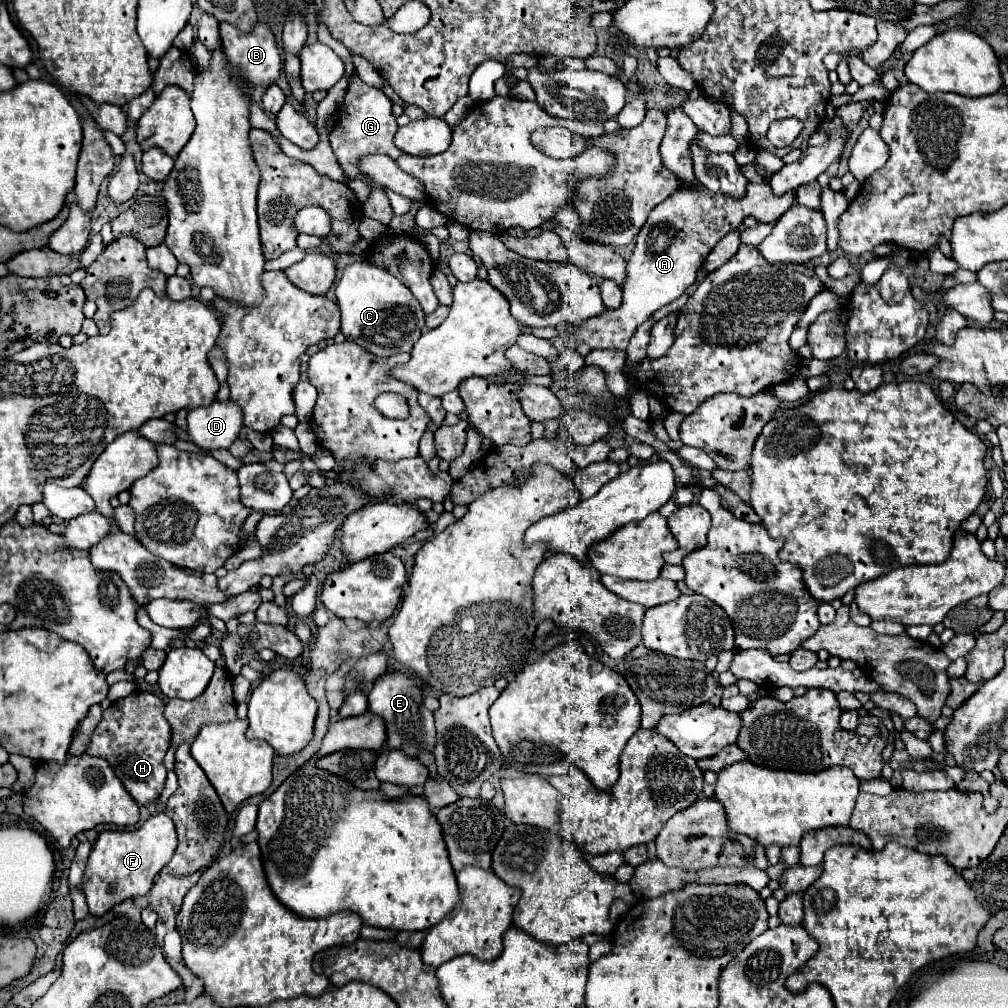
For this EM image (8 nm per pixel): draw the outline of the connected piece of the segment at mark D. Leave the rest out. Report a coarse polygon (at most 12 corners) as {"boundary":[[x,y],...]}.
{"boundary":[[233,400],[189,410],[189,438],[229,448],[243,428]]}

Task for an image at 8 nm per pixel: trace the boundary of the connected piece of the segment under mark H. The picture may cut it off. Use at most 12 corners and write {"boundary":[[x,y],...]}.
{"boundary":[[135,690],[103,710],[85,750],[139,806],[167,778],[171,726]]}

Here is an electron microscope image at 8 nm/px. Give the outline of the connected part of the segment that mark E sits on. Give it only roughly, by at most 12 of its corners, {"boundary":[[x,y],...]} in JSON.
{"boundary":[[403,672],[373,682],[369,710],[385,748],[415,758],[435,746],[433,712]]}

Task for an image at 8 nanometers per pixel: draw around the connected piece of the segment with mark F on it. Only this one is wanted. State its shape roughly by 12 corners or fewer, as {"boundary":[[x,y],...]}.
{"boundary":[[155,814],[99,834],[83,874],[93,916],[143,896],[177,848]]}

